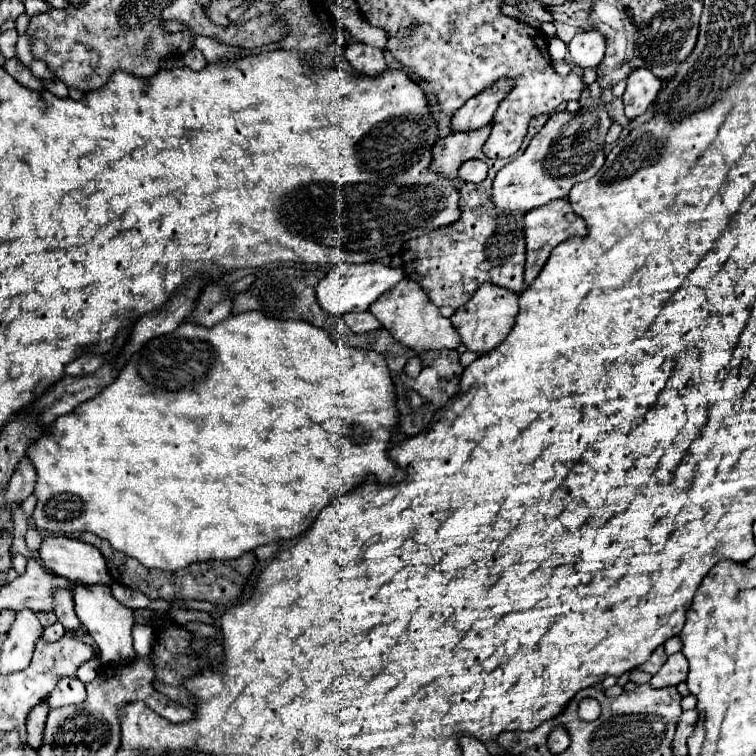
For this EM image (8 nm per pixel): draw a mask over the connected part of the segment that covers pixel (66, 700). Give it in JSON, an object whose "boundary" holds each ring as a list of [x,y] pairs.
{"boundary":[[[64,677],[52,689],[52,693],[46,699],[46,703],[52,709],[56,709],[56,707],[64,707],[64,705],[80,705],[84,699],[86,699],[84,683],[78,677]]]}

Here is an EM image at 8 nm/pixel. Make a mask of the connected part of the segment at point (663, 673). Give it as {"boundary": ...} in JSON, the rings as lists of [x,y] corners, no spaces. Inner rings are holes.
{"boundary":[[[674,653],[668,657],[668,661],[662,665],[662,669],[652,677],[650,685],[652,687],[668,687],[668,685],[678,685],[686,681],[688,677],[688,665],[686,657],[682,653]]]}

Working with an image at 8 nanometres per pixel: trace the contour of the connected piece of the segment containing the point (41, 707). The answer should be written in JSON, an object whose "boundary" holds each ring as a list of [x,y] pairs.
{"boundary":[[[42,701],[38,703],[38,707],[32,709],[32,713],[28,713],[28,725],[26,725],[26,743],[32,747],[32,749],[38,749],[40,747],[40,741],[42,741],[42,731],[44,731],[44,723],[46,723],[46,715],[48,715],[48,705]]]}

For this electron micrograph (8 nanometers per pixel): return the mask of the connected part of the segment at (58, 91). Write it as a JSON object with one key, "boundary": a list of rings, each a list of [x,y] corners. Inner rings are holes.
{"boundary":[[[44,79],[44,87],[46,87],[50,93],[58,95],[58,97],[68,97],[66,85],[64,85],[62,81],[58,81],[58,79]]]}

